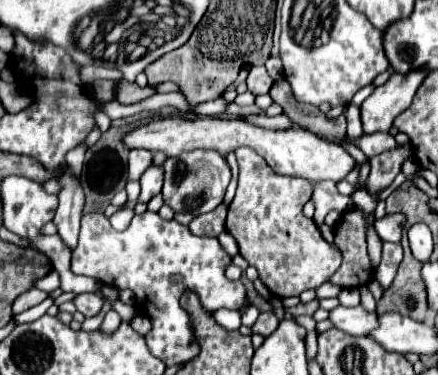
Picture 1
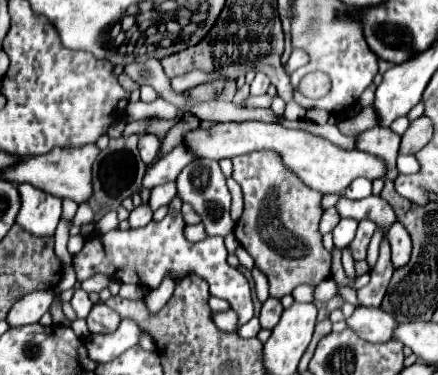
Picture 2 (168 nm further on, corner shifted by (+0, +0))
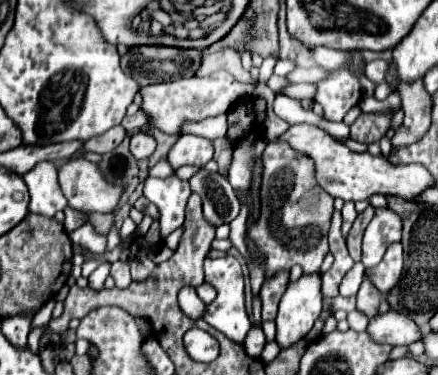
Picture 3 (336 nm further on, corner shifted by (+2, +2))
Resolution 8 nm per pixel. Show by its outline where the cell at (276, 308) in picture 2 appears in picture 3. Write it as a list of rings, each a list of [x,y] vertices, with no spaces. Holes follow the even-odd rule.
[[[288,271],[278,273],[276,277],[272,277],[270,281],[266,281],[260,289],[260,297],[262,297],[262,321],[272,321],[276,317],[278,311],[278,303],[280,297],[284,295],[288,285]]]

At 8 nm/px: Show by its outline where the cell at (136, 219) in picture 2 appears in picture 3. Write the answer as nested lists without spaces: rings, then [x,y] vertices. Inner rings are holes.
[[[166,157],[162,161],[158,161],[152,169],[150,169],[150,177],[160,177],[160,179],[166,179],[172,175],[172,167],[168,165]]]

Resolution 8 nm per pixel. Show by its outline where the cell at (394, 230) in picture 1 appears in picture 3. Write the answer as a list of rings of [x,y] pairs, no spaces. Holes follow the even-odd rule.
[[[400,243],[390,245],[384,259],[368,273],[372,277],[372,283],[386,295],[398,283],[402,273],[402,245]]]

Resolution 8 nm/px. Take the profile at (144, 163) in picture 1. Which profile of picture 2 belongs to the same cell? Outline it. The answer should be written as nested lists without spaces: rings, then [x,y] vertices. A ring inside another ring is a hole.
[[[142,135],[138,149],[140,149],[140,157],[144,159],[144,163],[150,163],[160,151],[160,139],[156,135]]]

